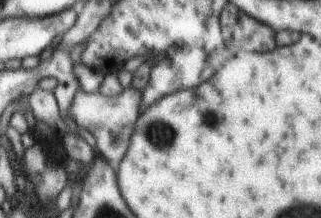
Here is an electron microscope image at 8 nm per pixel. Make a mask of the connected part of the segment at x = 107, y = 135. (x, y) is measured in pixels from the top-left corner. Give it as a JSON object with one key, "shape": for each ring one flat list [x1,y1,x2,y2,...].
{"shape":[[130,86,124,89,120,95,105,97,102,93,86,93,82,88,74,95,67,117,76,123,78,130,87,129,96,139,97,155,105,159,106,162,115,166,120,163,122,157,128,151,130,137,134,133,136,121,140,116,140,103,142,94]]}

